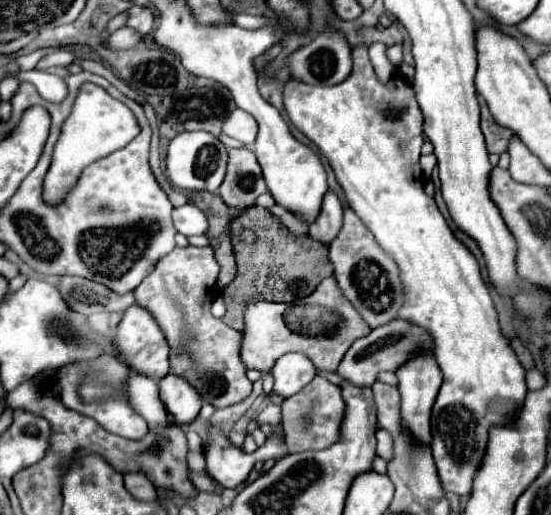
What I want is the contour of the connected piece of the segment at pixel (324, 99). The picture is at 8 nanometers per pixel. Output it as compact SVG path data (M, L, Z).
M366 45L352 47L352 63L354 67L348 79L336 87L312 87L290 77L282 93L284 107L294 127L300 127L298 131L302 131L330 161L336 179L346 193L348 205L372 231L380 247L398 263L406 295L398 319L408 319L430 331L434 337L434 355L440 371L444 373L444 383L432 409L434 463L438 467L438 477L444 491L468 495L474 473L486 449L488 427L494 423L504 423L524 403L528 391L524 381L526 371L512 351L508 339L500 333L498 313L480 275L476 257L454 237L446 219L438 211L436 201L424 193L420 169L420 147L424 143L422 113L412 85L404 81L400 73L394 73L388 83L380 83L368 59Z

